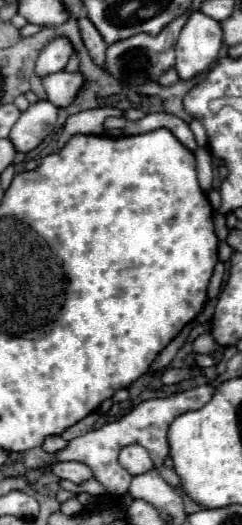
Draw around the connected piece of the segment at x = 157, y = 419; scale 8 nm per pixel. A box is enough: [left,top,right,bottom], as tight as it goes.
[23,383,215,497]

